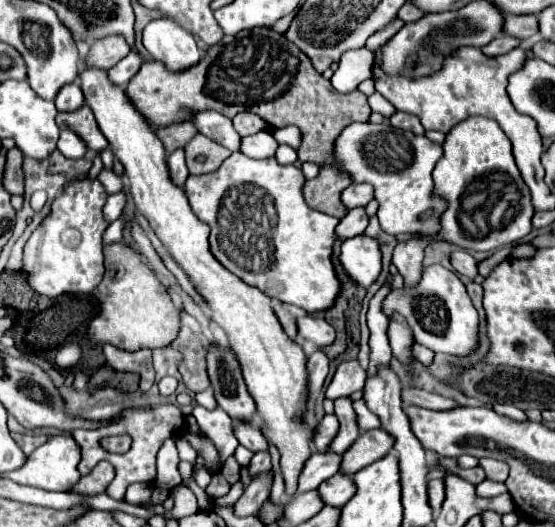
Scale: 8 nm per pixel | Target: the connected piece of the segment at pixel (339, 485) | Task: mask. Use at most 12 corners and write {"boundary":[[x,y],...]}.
{"boundary":[[344,474],[328,478],[318,492],[326,506],[342,508],[356,486]]}

